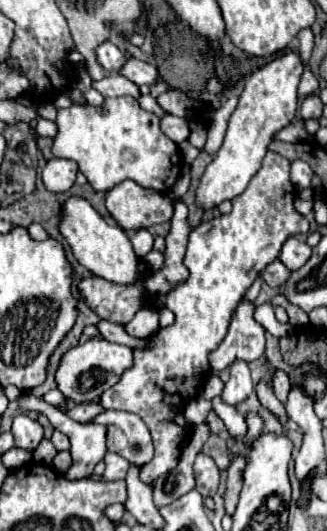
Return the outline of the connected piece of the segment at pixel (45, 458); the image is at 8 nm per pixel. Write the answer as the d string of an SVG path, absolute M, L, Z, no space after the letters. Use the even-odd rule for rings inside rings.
M44 439L33 451L33 460L36 461L36 463L42 463L42 465L50 465L56 453L58 453L56 447L54 447L48 439Z

